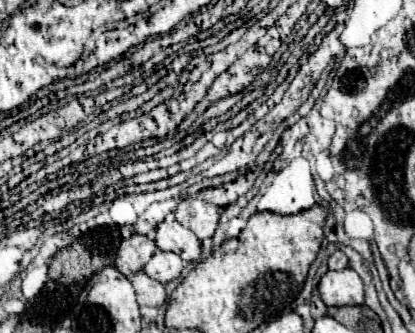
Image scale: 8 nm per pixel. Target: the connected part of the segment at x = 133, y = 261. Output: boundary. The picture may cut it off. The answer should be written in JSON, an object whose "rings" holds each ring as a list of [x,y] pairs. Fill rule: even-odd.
{"rings":[[[132,234],[128,240],[120,242],[114,264],[124,276],[130,278],[134,272],[138,272],[146,266],[146,262],[152,258],[154,252],[156,252],[156,244],[150,238]]]}

